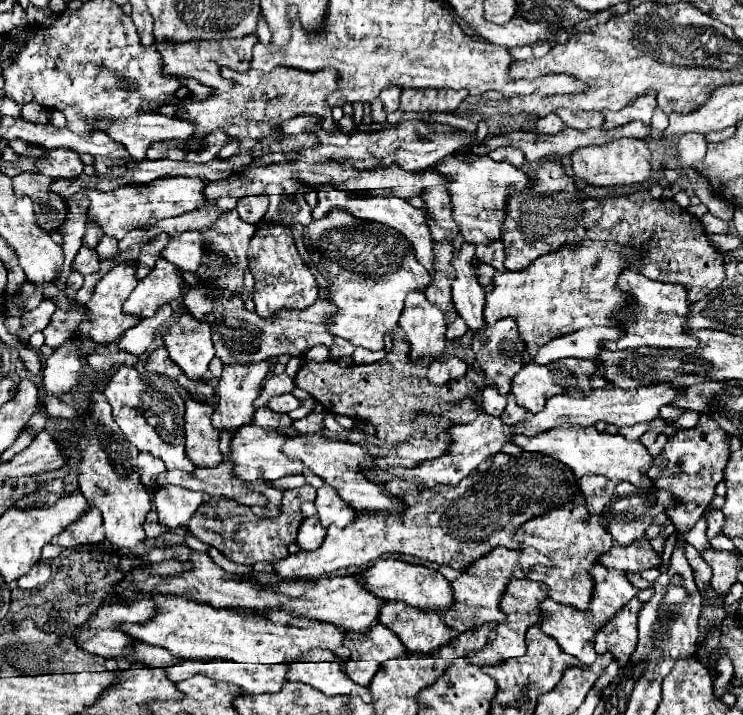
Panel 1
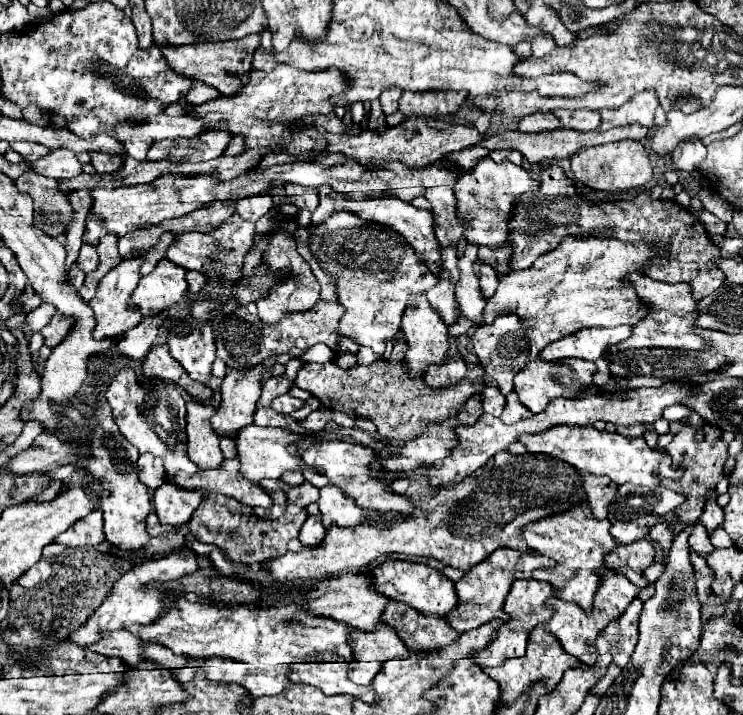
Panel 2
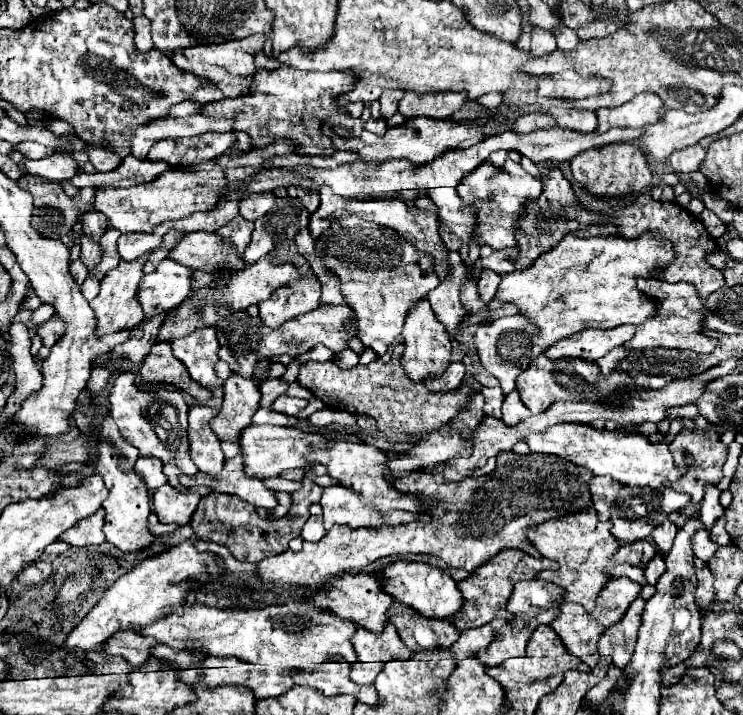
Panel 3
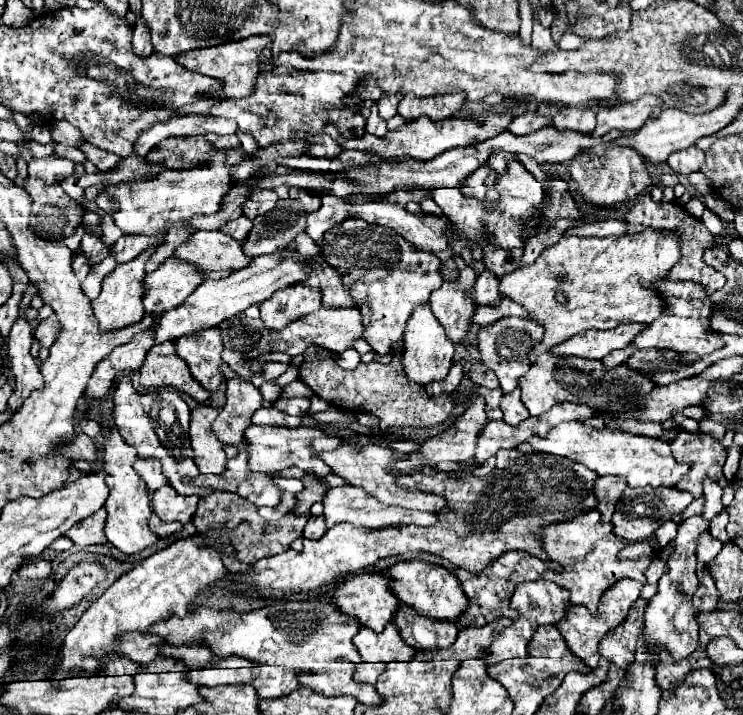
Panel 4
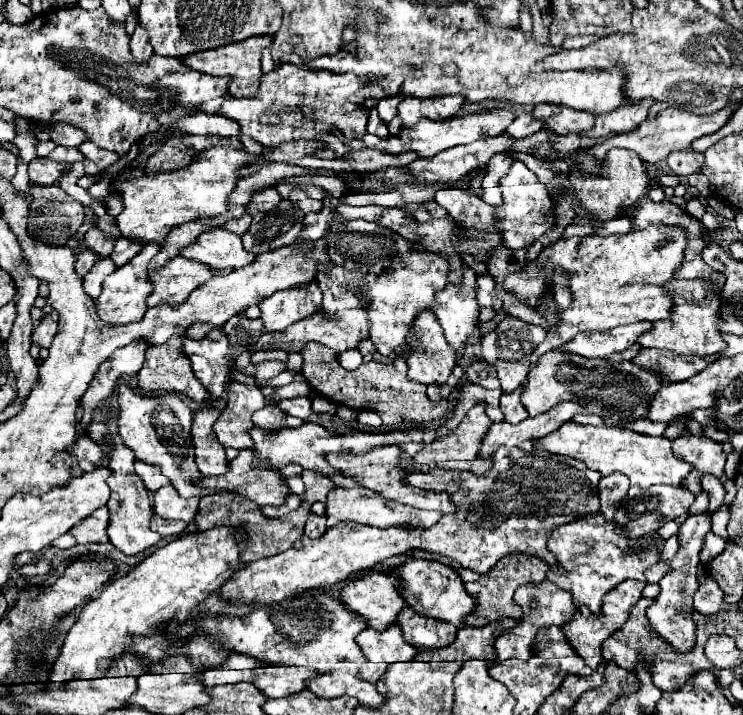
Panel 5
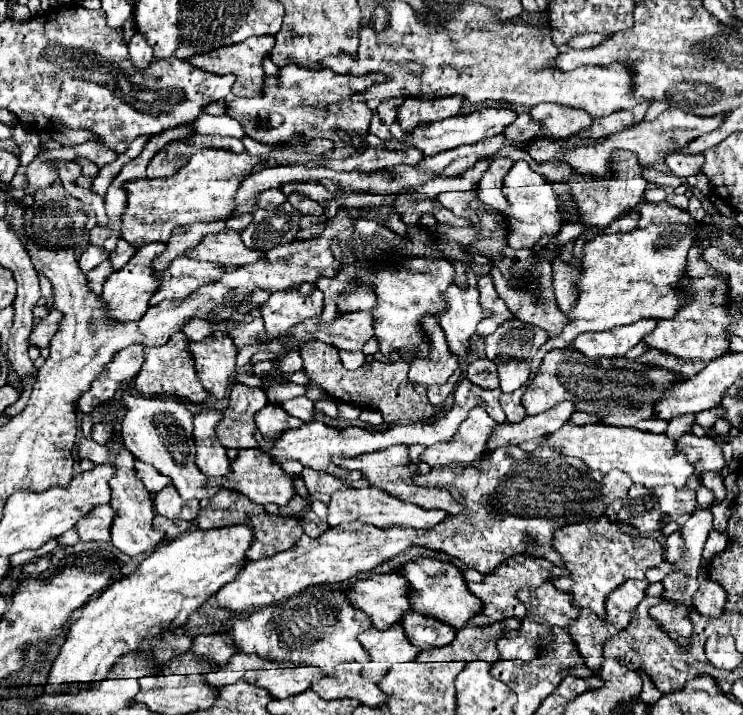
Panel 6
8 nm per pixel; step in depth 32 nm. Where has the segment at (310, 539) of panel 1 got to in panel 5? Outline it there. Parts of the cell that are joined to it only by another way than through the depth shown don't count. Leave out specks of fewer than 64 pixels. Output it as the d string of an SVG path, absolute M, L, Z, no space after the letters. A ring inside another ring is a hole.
M314 512L308 514L308 520L306 520L306 536L308 538L320 538L324 532L326 532L326 520L316 516Z

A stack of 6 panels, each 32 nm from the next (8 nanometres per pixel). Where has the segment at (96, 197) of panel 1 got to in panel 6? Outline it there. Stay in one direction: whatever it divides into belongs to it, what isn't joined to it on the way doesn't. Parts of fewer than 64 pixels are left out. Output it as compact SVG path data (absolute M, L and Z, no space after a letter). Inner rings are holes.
M202 148L170 178L142 178L130 182L126 186L128 208L122 214L122 238L132 246L142 248L148 242L168 242L168 236L172 236L178 226L228 220L236 208L234 194L240 184L254 172L254 168L266 166L266 162L268 158L256 158L248 152L234 154L230 150Z

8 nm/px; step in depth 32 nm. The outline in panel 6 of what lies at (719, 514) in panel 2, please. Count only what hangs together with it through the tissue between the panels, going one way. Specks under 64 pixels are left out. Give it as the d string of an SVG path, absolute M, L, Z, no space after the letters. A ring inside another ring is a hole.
M706 472L702 476L702 484L708 486L708 488L712 488L716 492L716 498L714 498L716 502L724 500L726 488L724 488L724 476L722 476L722 472Z

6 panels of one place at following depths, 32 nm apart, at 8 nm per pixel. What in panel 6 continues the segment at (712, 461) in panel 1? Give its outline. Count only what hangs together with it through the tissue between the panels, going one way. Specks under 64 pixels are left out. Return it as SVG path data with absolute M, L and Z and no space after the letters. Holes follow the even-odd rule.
M684 434L680 438L680 442L676 444L676 450L686 454L686 458L694 464L696 468L696 476L688 479L688 488L697 490L700 486L698 478L708 472L720 472L724 468L724 456L722 456L722 448L716 446L716 442L710 436L698 438L694 434Z

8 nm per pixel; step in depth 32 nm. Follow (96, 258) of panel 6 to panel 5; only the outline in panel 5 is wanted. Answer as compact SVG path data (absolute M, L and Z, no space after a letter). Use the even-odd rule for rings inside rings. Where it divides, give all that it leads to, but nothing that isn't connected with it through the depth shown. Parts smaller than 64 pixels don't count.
M82 250L78 254L78 260L76 260L76 272L80 276L86 276L96 262L100 262L100 256L98 256L96 250Z

